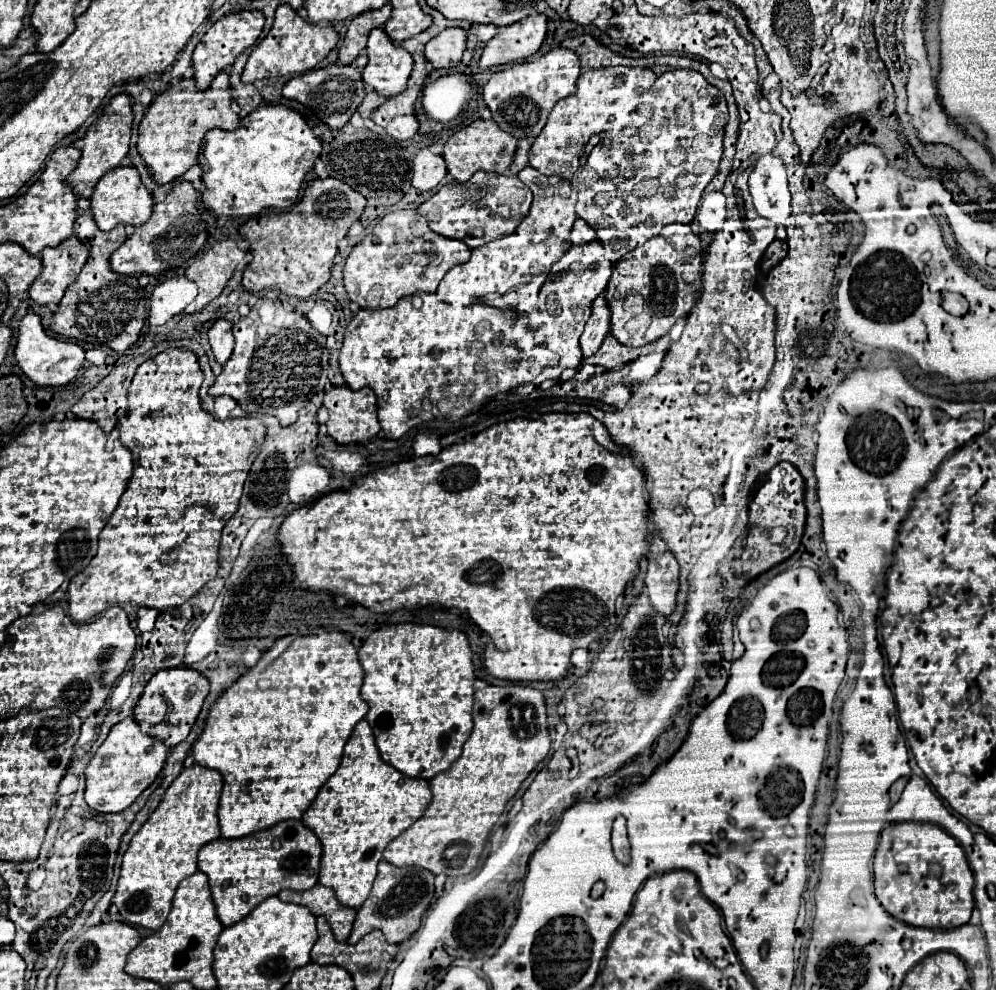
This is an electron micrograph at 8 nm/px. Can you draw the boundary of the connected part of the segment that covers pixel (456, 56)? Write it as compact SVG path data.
M446 28L426 44L424 54L434 64L434 68L454 68L466 50L466 38L466 30Z

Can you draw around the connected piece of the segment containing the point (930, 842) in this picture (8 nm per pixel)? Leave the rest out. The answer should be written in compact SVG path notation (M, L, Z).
M930 822L888 824L882 830L874 860L876 898L894 918L936 930L950 930L970 920L974 876L962 846L944 828Z

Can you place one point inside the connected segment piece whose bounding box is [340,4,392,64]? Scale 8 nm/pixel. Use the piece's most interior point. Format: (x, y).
(354, 43)

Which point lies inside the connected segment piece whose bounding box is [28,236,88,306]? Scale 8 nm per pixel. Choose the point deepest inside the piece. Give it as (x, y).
(62, 264)

